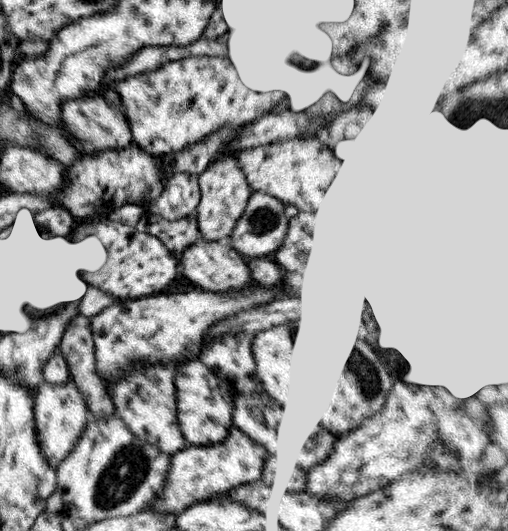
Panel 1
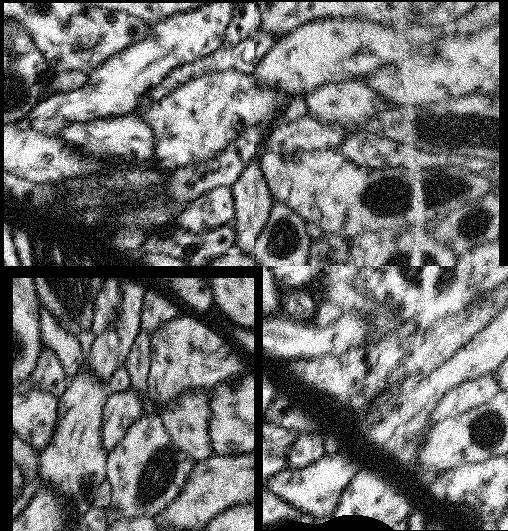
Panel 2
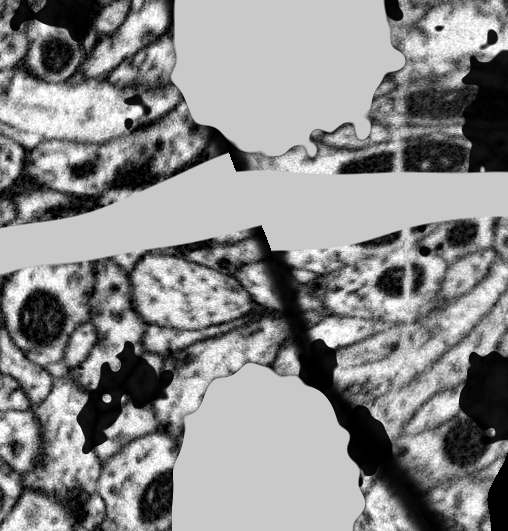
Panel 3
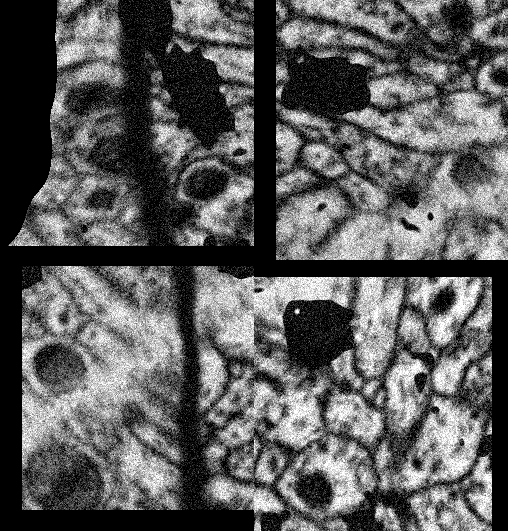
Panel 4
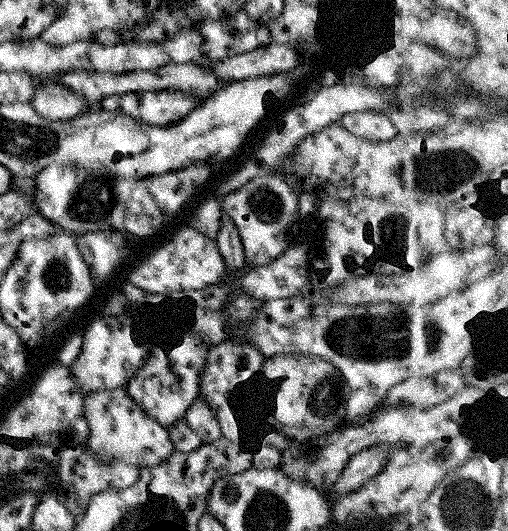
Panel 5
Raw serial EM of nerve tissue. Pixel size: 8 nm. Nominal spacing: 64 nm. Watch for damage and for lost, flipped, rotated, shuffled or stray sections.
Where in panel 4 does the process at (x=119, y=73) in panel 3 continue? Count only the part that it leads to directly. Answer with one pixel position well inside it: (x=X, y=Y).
(x=392, y=90)

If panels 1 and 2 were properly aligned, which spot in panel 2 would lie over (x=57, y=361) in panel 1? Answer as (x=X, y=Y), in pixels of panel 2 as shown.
(x=123, y=377)

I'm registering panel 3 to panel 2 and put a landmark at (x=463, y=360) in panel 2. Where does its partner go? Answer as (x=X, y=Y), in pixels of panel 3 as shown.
(x=449, y=365)

